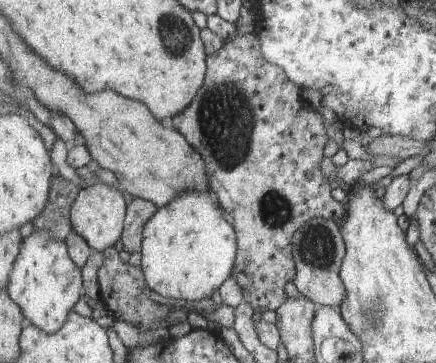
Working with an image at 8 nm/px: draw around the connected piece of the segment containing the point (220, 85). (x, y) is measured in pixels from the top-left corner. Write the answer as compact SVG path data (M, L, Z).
M256 32L239 33L229 41L214 56L208 56L208 80L200 88L199 94L191 102L191 106L186 111L176 115L169 121L169 124L178 129L188 142L203 156L207 164L207 173L209 174L209 184L215 199L221 208L228 212L233 218L233 225L238 236L237 259L233 270L233 276L241 284L246 302L252 304L253 308L261 308L262 311L277 311L289 297L286 296L286 284L293 282L297 273L293 252L293 240L295 232L302 228L308 221L315 217L332 219L334 222L346 219L349 211L348 201L334 200L330 196L330 181L322 174L322 158L324 158L324 146L328 142L326 126L324 126L324 116L316 109L309 108L306 100L301 96L301 88L297 85L281 68L280 65L271 63L263 53L263 46L260 37Z

